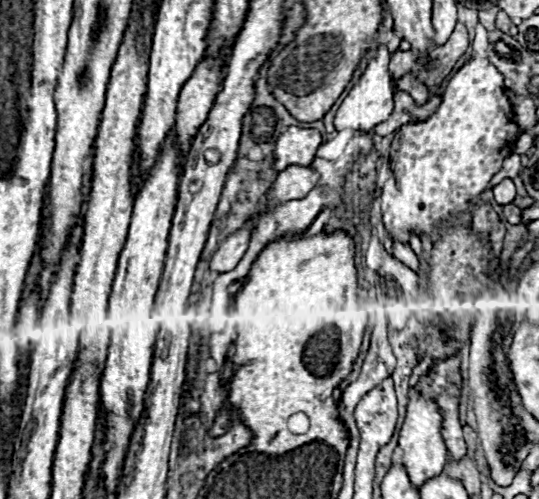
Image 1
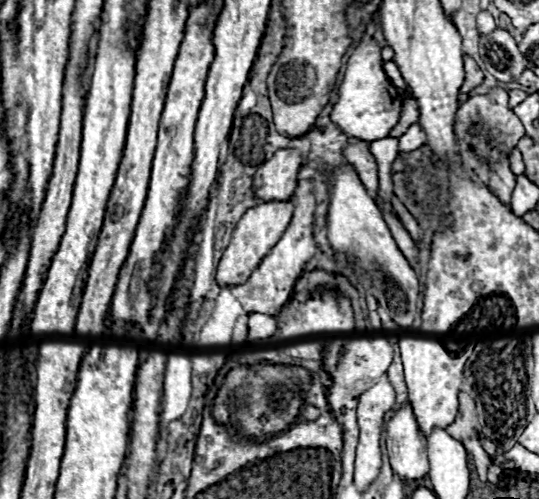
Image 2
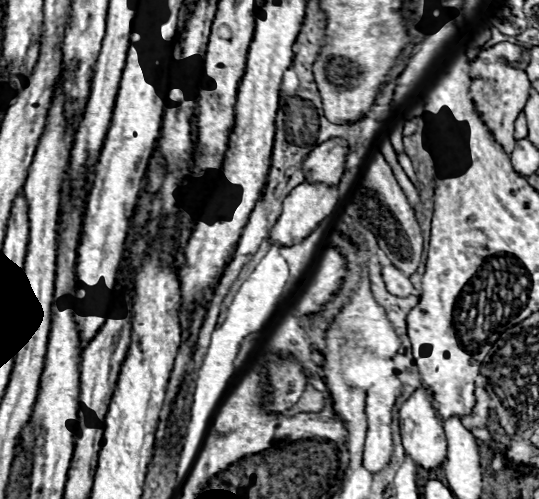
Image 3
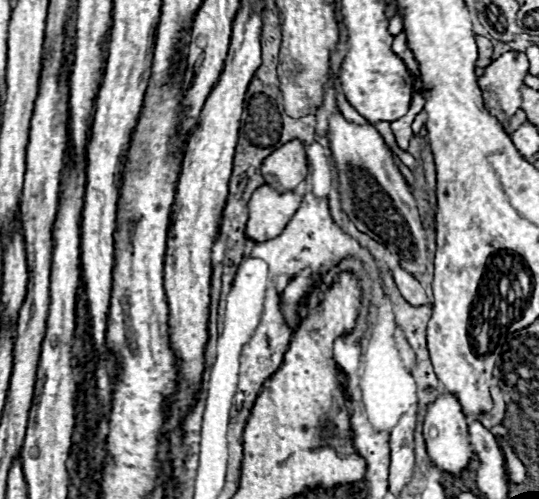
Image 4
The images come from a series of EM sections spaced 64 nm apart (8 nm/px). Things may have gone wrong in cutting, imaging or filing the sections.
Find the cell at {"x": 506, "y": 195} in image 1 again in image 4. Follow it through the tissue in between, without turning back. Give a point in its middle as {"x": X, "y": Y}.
{"x": 528, "y": 139}

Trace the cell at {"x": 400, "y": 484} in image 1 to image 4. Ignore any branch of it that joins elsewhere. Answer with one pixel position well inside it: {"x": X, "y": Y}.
{"x": 446, "y": 428}

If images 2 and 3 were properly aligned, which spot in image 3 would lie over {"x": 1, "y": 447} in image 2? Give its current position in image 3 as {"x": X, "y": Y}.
{"x": 42, "y": 448}

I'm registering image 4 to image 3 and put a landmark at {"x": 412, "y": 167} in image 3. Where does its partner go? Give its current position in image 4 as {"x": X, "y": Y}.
{"x": 416, "y": 169}

